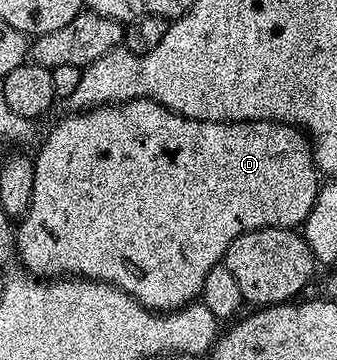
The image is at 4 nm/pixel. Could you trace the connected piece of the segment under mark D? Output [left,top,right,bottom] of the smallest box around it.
[16,101,320,313]

